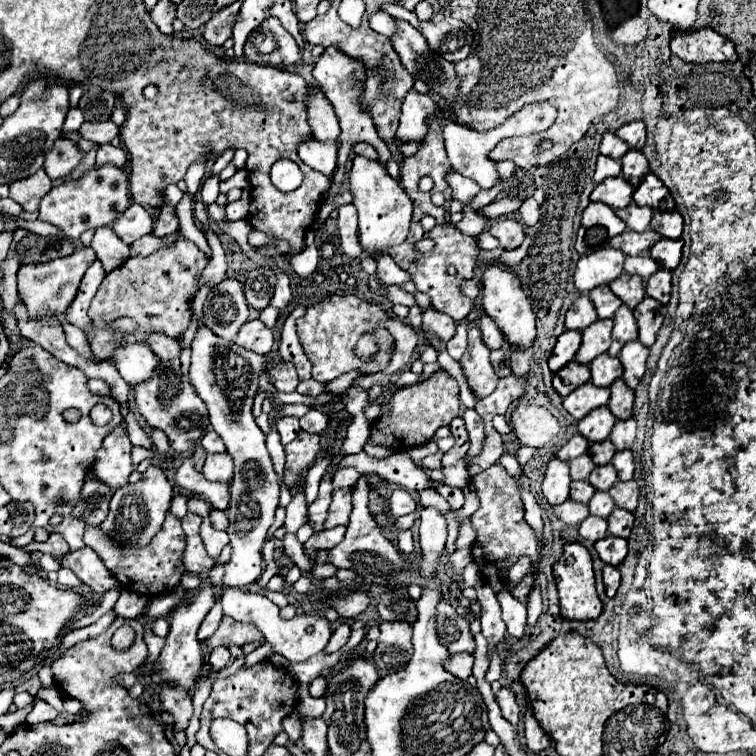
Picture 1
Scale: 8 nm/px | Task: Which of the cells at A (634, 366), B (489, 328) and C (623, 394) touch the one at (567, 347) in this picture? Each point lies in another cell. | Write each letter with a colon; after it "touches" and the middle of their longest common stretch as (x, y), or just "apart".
A: apart
B: apart
C: apart

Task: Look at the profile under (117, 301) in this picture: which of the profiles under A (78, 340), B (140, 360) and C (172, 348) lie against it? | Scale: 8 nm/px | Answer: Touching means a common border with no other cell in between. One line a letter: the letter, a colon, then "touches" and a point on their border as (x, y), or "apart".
A: touches (88, 345)
B: touches (135, 341)
C: touches (159, 332)

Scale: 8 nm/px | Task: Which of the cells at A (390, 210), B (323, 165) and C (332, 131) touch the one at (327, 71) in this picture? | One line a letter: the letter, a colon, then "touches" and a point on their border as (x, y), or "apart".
A: touches (381, 164)
B: touches (336, 157)
C: touches (333, 108)

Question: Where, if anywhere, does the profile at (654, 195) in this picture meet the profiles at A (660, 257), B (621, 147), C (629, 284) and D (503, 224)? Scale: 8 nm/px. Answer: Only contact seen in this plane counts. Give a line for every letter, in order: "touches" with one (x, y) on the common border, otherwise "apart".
A: apart
B: apart
C: apart
D: apart

